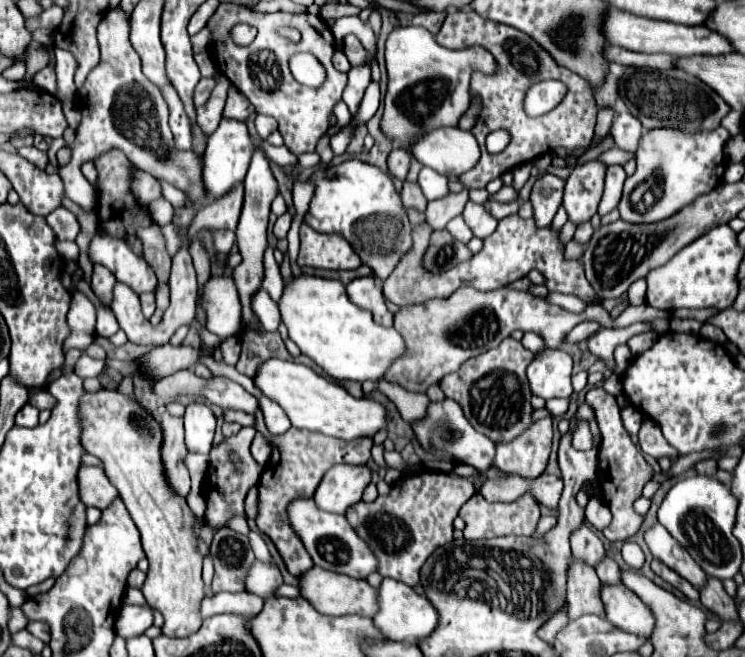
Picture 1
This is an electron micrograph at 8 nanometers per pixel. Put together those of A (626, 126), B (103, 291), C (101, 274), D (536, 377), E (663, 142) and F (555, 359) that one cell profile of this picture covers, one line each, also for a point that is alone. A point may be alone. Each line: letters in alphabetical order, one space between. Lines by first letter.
A
B C
D F
E

